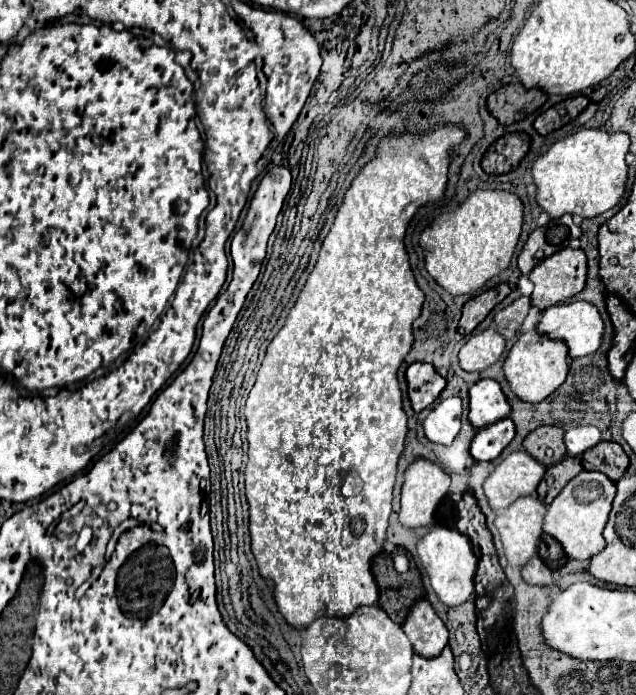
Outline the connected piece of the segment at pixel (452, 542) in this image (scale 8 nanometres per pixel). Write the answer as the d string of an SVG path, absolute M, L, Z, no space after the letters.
M439 526L417 542L417 552L429 574L431 586L443 604L459 606L469 600L469 596L475 592L477 560L475 560L475 552L471 552L471 540L467 540L467 536L463 536L455 528Z

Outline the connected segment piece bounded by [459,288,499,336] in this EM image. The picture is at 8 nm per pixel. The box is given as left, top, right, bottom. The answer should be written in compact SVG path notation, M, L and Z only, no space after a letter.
M497 288L493 290L487 290L471 300L465 302L463 306L463 316L459 320L459 334L461 336L469 336L477 326L479 322L485 320L485 316L499 304L499 298L497 298Z

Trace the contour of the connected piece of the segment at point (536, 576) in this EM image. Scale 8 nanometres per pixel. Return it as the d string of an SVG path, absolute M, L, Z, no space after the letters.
M533 558L527 566L523 566L521 576L527 584L535 584L535 586L551 586L555 584L553 572L543 564L541 558Z

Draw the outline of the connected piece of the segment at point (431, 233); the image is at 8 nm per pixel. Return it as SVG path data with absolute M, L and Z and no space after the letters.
M477 190L457 210L447 212L421 234L425 268L451 296L479 292L491 278L511 266L525 206L519 196L503 190Z

